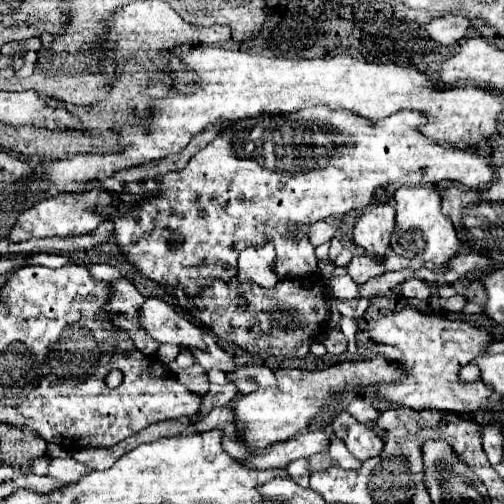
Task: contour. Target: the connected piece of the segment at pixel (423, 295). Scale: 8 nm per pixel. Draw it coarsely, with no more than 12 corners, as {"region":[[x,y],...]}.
{"region":[[419,278],[405,280],[403,298],[429,300],[429,286]]}

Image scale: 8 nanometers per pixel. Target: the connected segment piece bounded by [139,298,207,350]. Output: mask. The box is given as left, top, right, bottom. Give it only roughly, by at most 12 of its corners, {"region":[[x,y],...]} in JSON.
{"region":[[147,298],[141,328],[159,342],[205,350],[203,328]]}

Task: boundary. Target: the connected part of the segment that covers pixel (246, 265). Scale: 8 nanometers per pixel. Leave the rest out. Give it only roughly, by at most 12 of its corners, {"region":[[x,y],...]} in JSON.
{"region":[[245,248],[239,254],[239,280],[273,288],[275,248]]}

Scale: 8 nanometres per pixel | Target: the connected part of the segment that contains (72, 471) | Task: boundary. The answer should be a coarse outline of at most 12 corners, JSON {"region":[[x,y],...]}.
{"region":[[53,458],[49,476],[67,484],[91,470],[73,458]]}

